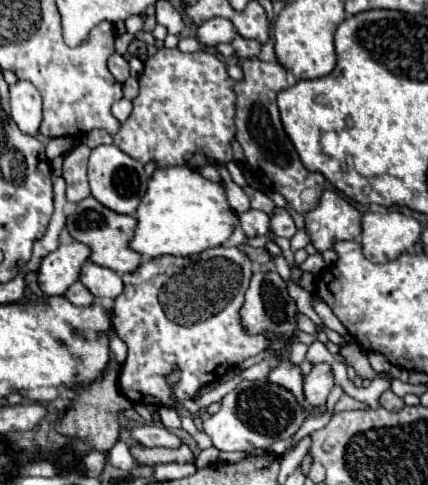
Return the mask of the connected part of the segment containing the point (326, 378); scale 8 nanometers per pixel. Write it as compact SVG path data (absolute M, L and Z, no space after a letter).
M315 364L309 372L309 376L305 378L305 386L303 386L303 394L305 394L305 402L313 408L323 406L327 400L327 394L333 388L333 372L329 368L329 364Z

